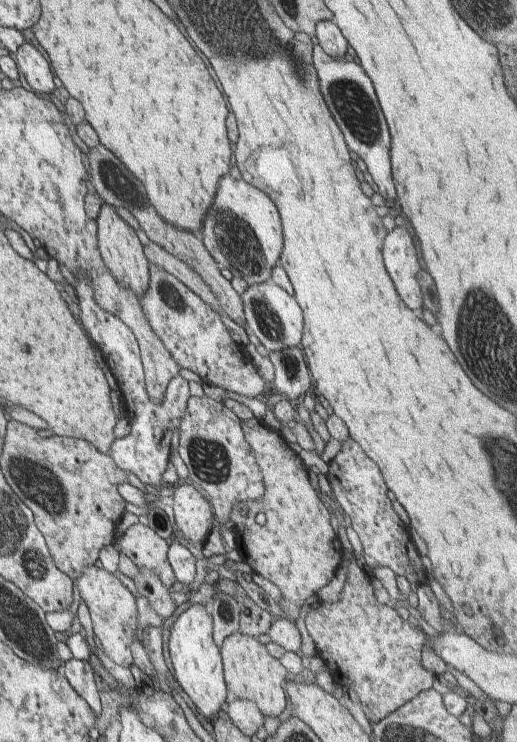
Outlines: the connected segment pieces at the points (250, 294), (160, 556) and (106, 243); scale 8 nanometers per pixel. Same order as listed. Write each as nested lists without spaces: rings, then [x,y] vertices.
[[[269,280],[264,284],[248,286],[248,290],[241,296],[246,324],[267,351],[278,352],[292,346],[301,347],[304,320],[302,310],[293,295]]]
[[[134,524],[126,530],[119,541],[120,552],[140,568],[152,570],[166,588],[170,590],[176,582],[168,562],[167,553],[171,541],[163,540],[152,528]]]
[[[102,203],[97,218],[97,246],[106,268],[114,280],[124,288],[130,288],[138,298],[144,296],[149,289],[149,261],[144,254],[144,247],[138,234],[116,212],[115,208]]]

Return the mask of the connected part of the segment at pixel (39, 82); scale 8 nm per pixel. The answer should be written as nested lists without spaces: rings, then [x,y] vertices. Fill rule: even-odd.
[[[22,44],[13,55],[27,84],[38,94],[56,93],[58,82],[48,60],[32,44]]]

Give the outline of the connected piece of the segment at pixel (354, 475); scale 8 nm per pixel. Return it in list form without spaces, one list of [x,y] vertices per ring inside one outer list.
[[[352,438],[342,443],[342,450],[329,462],[327,473],[335,500],[350,518],[353,530],[358,534],[367,570],[371,573],[380,566],[390,568],[397,576],[404,576],[412,584],[427,584],[426,570],[413,544],[411,534],[392,507],[387,494],[389,489],[379,467]]]

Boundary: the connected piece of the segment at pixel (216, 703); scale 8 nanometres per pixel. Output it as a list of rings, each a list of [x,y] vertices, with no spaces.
[[[194,604],[181,612],[170,632],[170,658],[174,667],[174,678],[182,690],[190,697],[198,712],[211,718],[214,713],[224,709],[228,703],[227,688],[220,647],[212,636],[212,616],[203,604]]]

